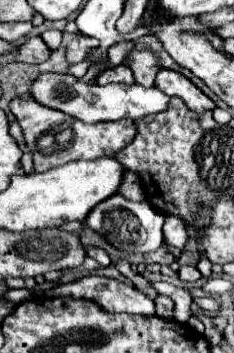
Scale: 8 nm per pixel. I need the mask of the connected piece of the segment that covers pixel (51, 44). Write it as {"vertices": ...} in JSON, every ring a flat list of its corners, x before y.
{"vertices":[[51,29,51,31,43,31,43,33,41,33,41,39,47,43,47,47,49,47,51,51,55,51,55,49,61,47,63,33,61,33,61,31,55,31,55,29]]}

